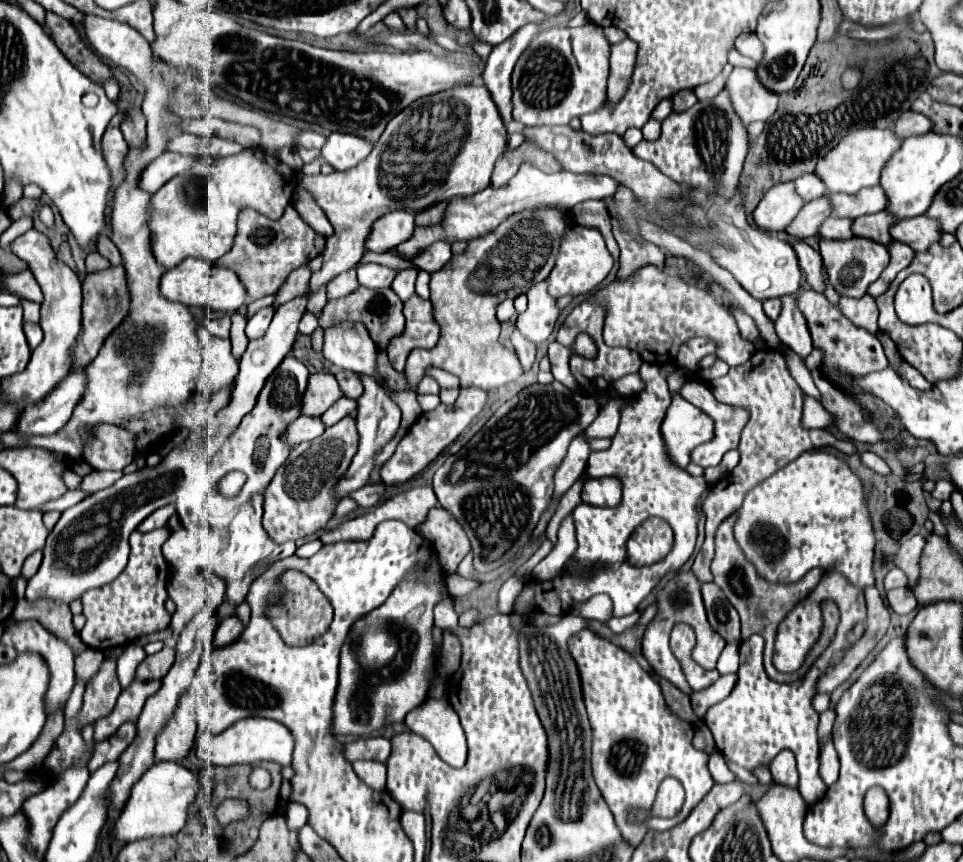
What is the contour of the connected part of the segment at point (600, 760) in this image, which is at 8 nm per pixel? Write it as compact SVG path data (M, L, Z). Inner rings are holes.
M583 630L577 632L569 638L569 652L579 668L579 678L581 678L581 690L585 692L585 706L587 706L587 716L591 722L591 730L593 730L593 744L591 744L591 765L597 788L601 790L601 796L605 798L609 810L613 812L615 824L623 836L623 840L627 840L631 846L639 846L645 832L651 830L669 830L673 826L677 826L679 822L683 822L689 812L701 802L701 798L711 790L713 786L713 778L707 772L707 760L705 760L705 752L699 752L693 748L691 740L694 737L694 727L679 720L665 704L661 688L657 684L657 680L653 676L647 674L623 648L615 646L613 642L597 636L595 632ZM667 778L677 778L683 788L685 788L685 804L683 810L673 816L673 818L657 818L657 820L647 820L645 826L631 826L627 824L625 816L629 808L645 808L649 810L655 802L657 796L657 788L659 784Z

